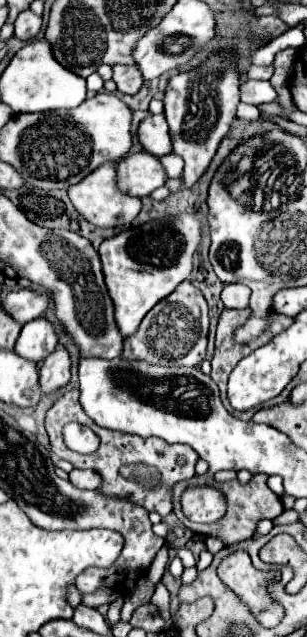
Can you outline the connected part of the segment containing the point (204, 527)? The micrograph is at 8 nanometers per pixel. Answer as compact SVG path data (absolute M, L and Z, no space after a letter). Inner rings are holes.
M255 474L247 484L241 484L237 478L231 480L231 482L215 482L213 477L195 475L192 479L179 482L173 486L173 512L177 514L177 518L179 518L179 522L181 522L183 526L187 526L189 530L196 534L219 536L227 546L229 546L229 544L237 544L237 542L247 540L247 538L251 538L251 536L255 534L259 520L263 520L263 518L277 518L277 516L283 512L283 504L281 504L281 500L279 500L279 496L273 494L269 488L265 488L263 482L267 482L267 476L265 476L265 474ZM202 484L219 488L226 498L227 511L219 522L213 522L213 524L195 524L195 522L187 520L187 518L183 516L183 512L181 512L181 492L188 487Z

